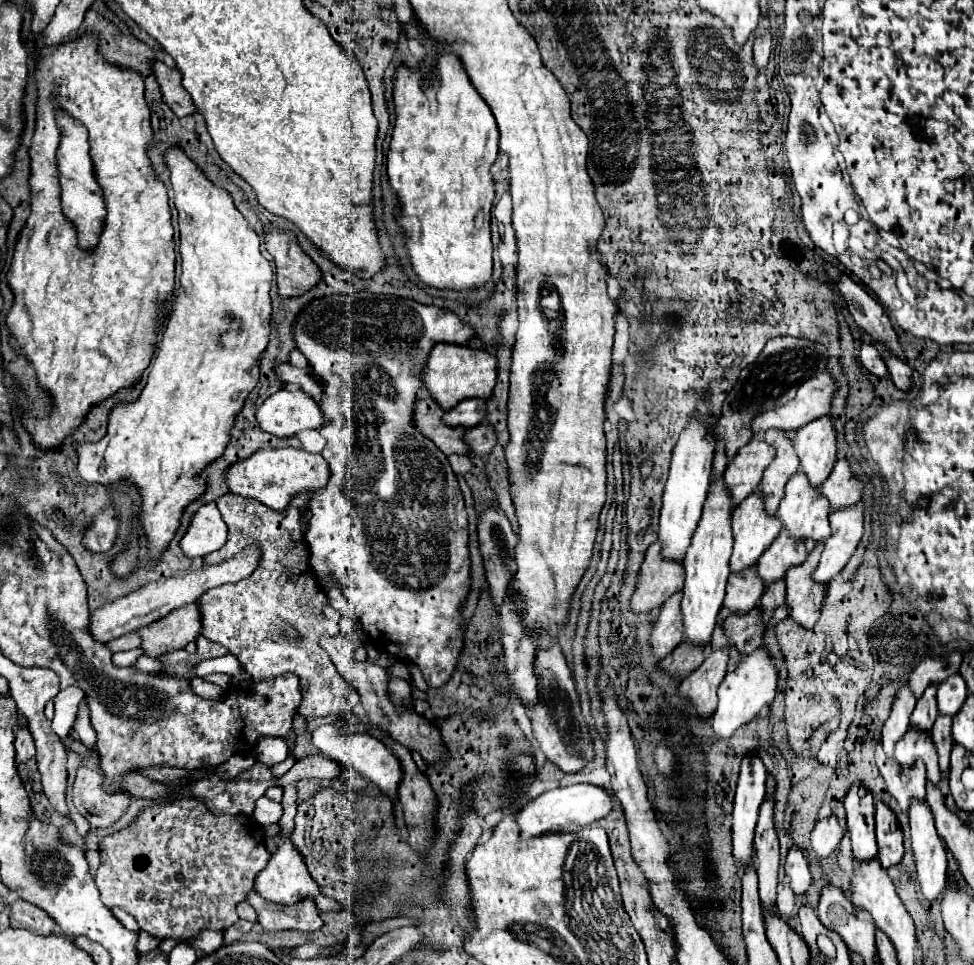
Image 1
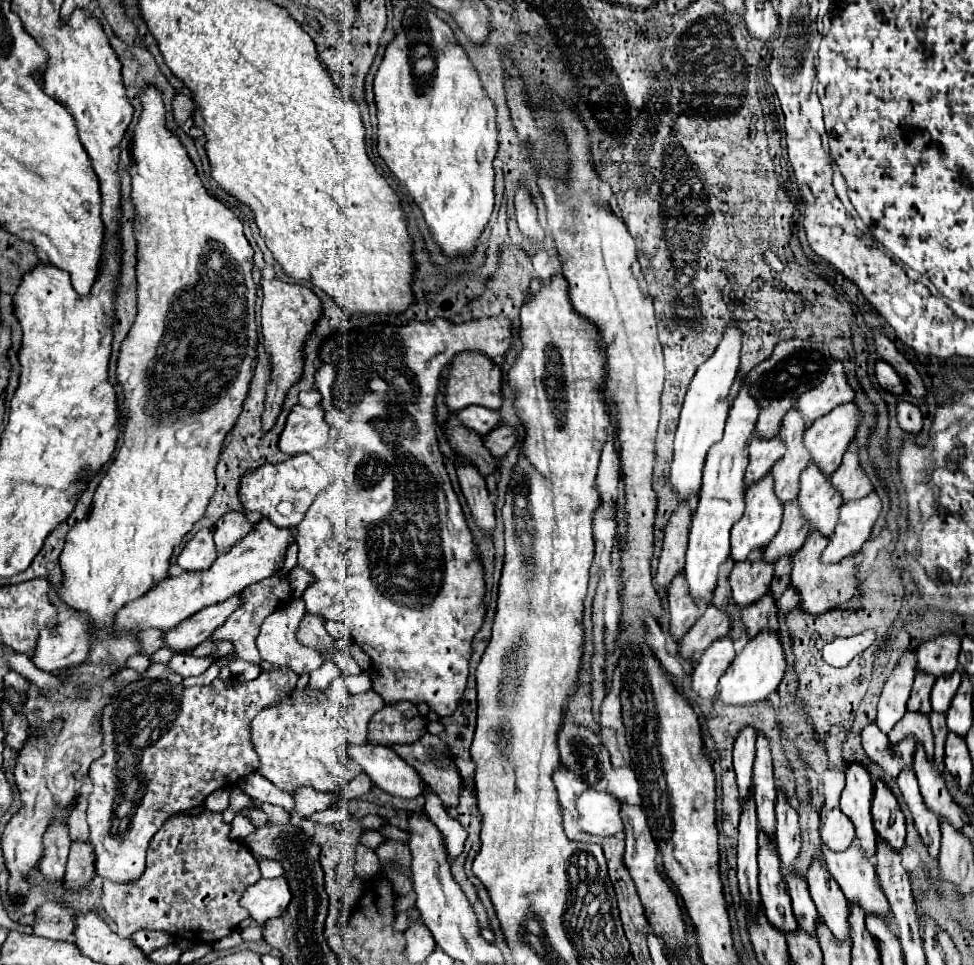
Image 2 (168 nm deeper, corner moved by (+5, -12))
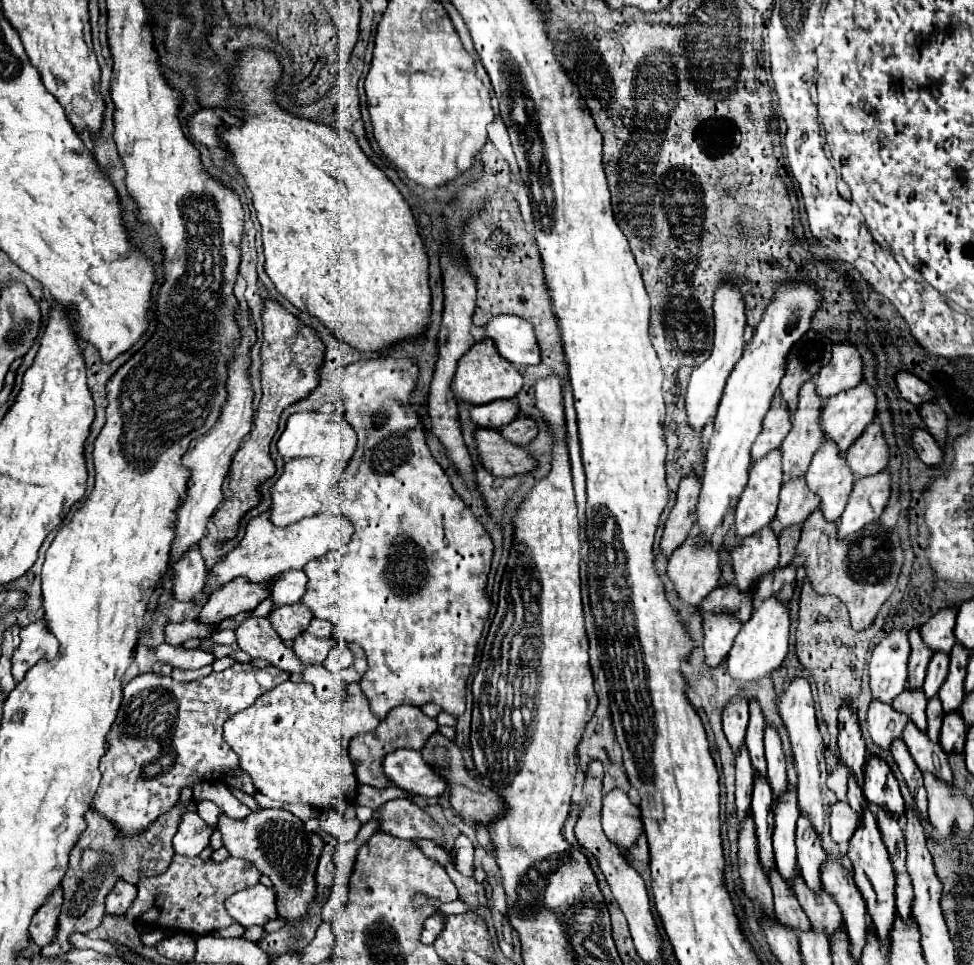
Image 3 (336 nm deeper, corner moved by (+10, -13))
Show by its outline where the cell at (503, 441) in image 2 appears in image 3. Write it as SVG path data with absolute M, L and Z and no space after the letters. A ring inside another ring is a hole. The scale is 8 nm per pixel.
M520 413L512 423L504 425L500 429L502 437L508 441L508 443L514 443L516 447L524 447L526 443L530 443L534 437L536 437L536 423L532 419L528 419L524 413Z

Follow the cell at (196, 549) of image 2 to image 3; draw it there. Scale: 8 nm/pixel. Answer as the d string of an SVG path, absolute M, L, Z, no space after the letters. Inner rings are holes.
M196 545L182 555L182 559L172 567L172 571L174 571L172 589L178 595L178 599L194 599L202 593L206 579L206 565Z

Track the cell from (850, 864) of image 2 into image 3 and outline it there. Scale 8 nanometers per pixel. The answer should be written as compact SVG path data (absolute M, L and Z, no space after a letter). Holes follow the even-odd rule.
M796 679L792 681L782 695L782 701L778 705L780 717L784 721L784 727L788 731L790 743L792 743L792 753L794 753L794 767L798 773L798 809L800 813L810 819L814 831L818 833L822 841L822 849L826 851L828 859L842 863L844 855L840 853L840 847L830 839L828 833L828 809L830 805L836 803L834 791L828 789L826 785L826 763L824 763L824 745L822 745L822 735L816 725L816 715L814 715L814 701L810 693L810 685L806 679Z

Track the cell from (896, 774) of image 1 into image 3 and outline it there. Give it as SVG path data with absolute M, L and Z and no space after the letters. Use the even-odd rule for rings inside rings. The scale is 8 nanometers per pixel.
M874 701L870 703L866 715L868 733L884 753L888 753L892 749L892 743L902 737L906 723L908 723L906 715L898 715L890 705L874 703Z

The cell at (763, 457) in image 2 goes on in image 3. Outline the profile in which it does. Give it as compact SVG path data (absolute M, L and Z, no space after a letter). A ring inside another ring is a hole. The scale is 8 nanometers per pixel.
M774 399L770 411L764 417L764 425L760 435L756 437L754 445L752 445L752 461L758 461L762 457L766 457L772 449L778 449L782 445L782 441L786 439L790 431L790 419L788 419L788 411L786 411L786 403L782 403L782 399Z

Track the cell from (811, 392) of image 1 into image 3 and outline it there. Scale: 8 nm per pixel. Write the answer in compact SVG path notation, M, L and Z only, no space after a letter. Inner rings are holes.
M836 343L832 359L816 375L814 385L820 399L838 395L840 391L854 389L862 381L862 359L852 343Z

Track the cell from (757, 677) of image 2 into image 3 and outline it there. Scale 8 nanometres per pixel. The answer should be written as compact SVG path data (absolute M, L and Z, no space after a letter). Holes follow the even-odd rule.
M778 597L764 599L752 613L752 617L742 625L734 647L730 649L726 657L726 671L734 681L760 681L768 675L772 675L784 661L788 653L788 631L790 619L788 619L788 607L780 603Z

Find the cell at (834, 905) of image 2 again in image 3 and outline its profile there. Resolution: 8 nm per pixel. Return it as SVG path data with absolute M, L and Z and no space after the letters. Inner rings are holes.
M798 819L796 829L796 849L798 849L798 867L800 875L812 891L820 891L822 887L822 867L826 863L826 853L818 847L818 835L810 831L810 823L806 819Z

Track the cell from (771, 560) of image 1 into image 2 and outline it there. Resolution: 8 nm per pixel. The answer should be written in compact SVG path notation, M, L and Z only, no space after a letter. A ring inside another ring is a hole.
M785 502L785 516L783 524L777 532L777 536L765 546L765 558L769 562L775 562L783 554L795 554L803 544L809 534L811 526L803 522L803 516L799 514L799 504L795 502Z

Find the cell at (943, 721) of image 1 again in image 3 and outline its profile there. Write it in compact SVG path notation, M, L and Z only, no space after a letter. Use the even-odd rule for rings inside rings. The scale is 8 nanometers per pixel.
M934 697L928 701L928 731L926 735L930 737L932 743L938 743L938 735L940 735L940 725L942 725L942 719L944 719L944 711L942 711L942 705L940 705L940 699Z

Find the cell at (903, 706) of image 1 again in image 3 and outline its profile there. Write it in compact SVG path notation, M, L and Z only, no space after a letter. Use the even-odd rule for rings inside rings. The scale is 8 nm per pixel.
M894 631L876 645L868 665L870 687L876 701L892 703L906 689L908 657L910 643L904 631Z

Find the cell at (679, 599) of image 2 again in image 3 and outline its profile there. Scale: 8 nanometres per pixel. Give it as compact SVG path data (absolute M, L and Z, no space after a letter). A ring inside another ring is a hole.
M688 537L688 543L684 543L668 561L668 577L674 583L676 595L688 605L700 605L708 597L708 593L718 587L720 579L718 565L720 565L718 551L714 551L712 547L702 547L702 551L698 551L698 547L694 547L694 539Z

